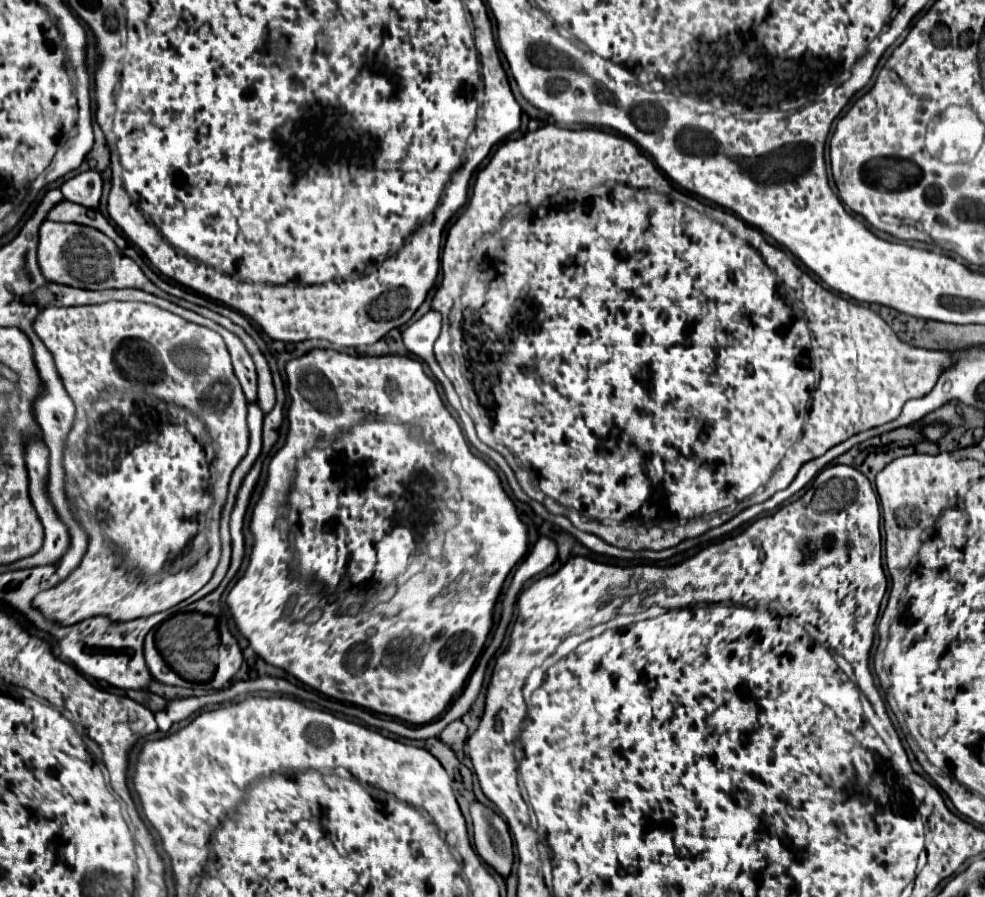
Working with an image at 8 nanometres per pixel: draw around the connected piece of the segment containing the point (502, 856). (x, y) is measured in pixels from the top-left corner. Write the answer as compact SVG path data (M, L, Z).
M479 801L469 805L469 813L473 819L475 851L479 847L479 857L507 877L513 865L513 845L507 823L491 807Z

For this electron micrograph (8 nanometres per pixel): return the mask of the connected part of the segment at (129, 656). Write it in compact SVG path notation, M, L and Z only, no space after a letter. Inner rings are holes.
M177 607L145 617L135 619L127 623L111 623L107 617L93 617L87 621L81 621L71 627L59 627L53 625L53 639L59 647L59 657L73 663L79 671L87 673L93 679L103 679L113 687L121 689L145 689L147 683L153 679L143 657L143 641L145 635L159 627L163 621L173 617L177 613Z

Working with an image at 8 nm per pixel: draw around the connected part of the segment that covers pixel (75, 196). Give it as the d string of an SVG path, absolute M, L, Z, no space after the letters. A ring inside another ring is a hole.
M97 171L79 173L79 175L75 175L73 179L69 179L61 185L61 193L65 195L67 201L79 203L83 207L97 209L101 193L103 193L101 175Z

